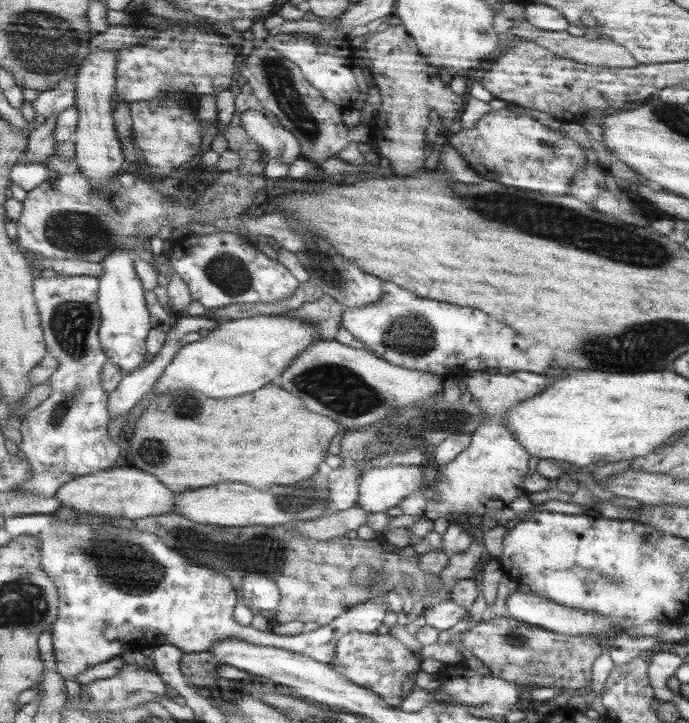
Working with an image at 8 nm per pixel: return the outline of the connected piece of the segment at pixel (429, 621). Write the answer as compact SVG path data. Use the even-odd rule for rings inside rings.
M450 600L440 602L435 606L426 607L422 612L424 624L437 630L454 630L463 626L469 616L469 611L462 609Z

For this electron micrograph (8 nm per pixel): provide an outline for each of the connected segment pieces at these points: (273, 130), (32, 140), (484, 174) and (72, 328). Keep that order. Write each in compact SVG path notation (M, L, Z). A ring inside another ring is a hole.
M247 111L242 114L243 128L249 133L271 160L279 160L288 165L301 159L299 139L282 124L273 124L262 112Z
M52 116L43 124L34 126L34 130L30 132L28 150L19 163L45 164L45 160L55 154L56 120L57 116Z
M507 108L490 110L474 125L447 135L446 139L483 180L541 194L567 195L569 179L586 159L584 150L572 138L549 129L525 112Z
M37 275L33 284L33 294L36 296L40 310L41 324L44 328L45 342L48 344L48 355L59 360L59 369L48 380L52 393L47 400L31 409L24 415L18 426L22 441L19 445L24 457L33 467L33 476L26 484L16 486L11 491L18 493L33 493L44 497L55 497L56 492L68 482L88 474L107 470L115 467L115 462L121 462L121 448L118 442L113 442L107 434L109 428L110 393L104 389L101 374L109 356L105 353L100 342L99 330L101 329L101 312L97 304L100 288L100 277L93 275L64 276L57 275L42 278Z

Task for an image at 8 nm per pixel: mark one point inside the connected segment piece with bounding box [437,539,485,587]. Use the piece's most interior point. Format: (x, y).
(462, 565)

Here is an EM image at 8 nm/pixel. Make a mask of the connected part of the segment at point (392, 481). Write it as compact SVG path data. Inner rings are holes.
M415 465L368 468L358 482L357 506L368 514L385 512L402 498L424 491L421 477Z

